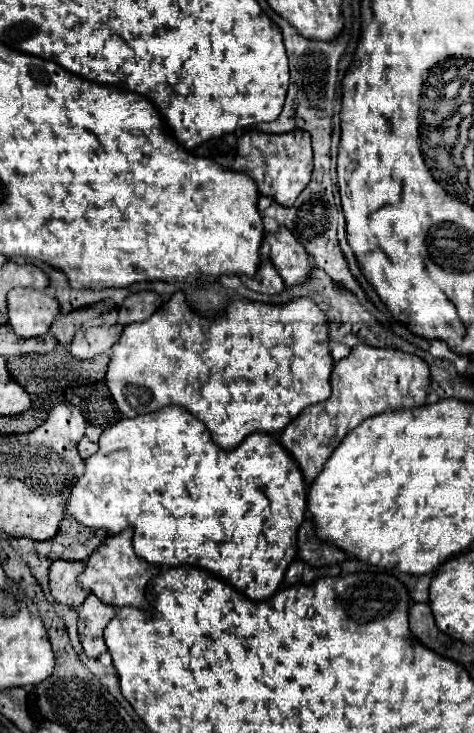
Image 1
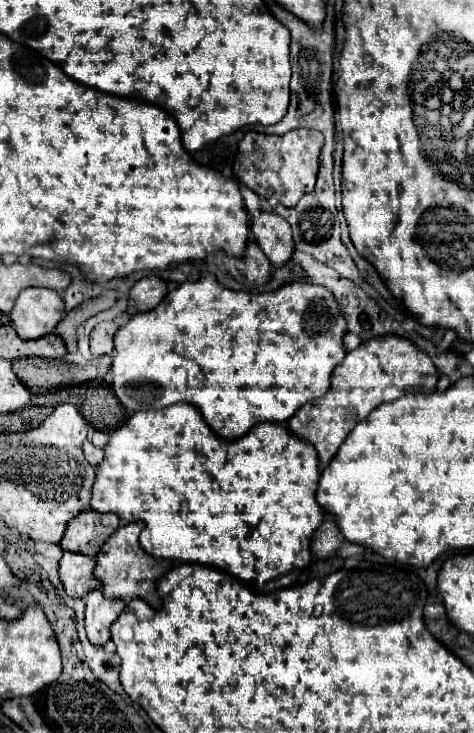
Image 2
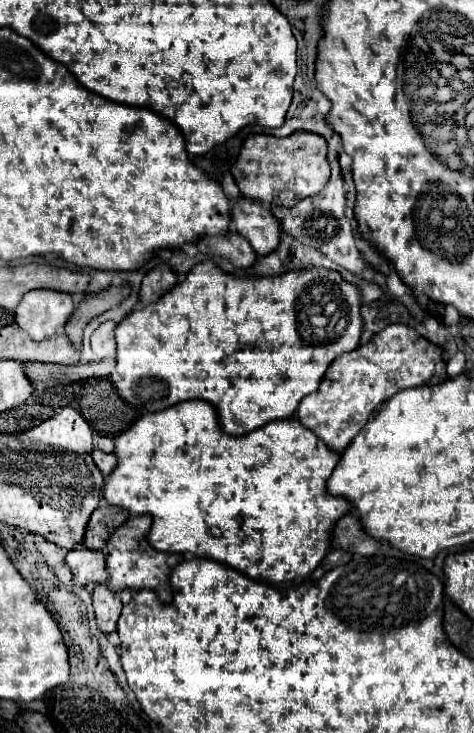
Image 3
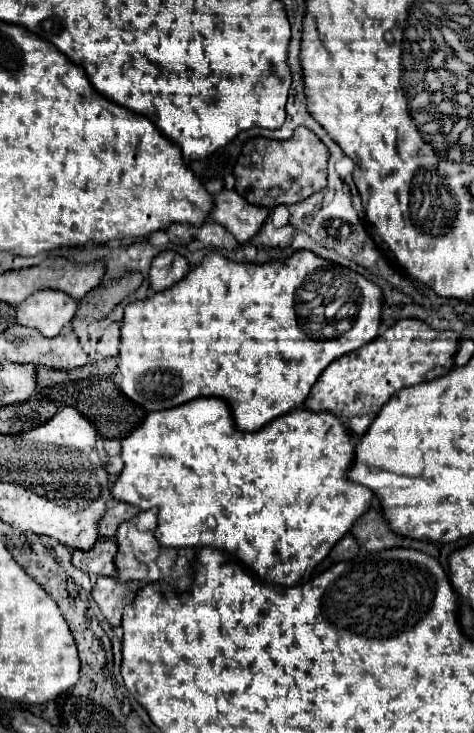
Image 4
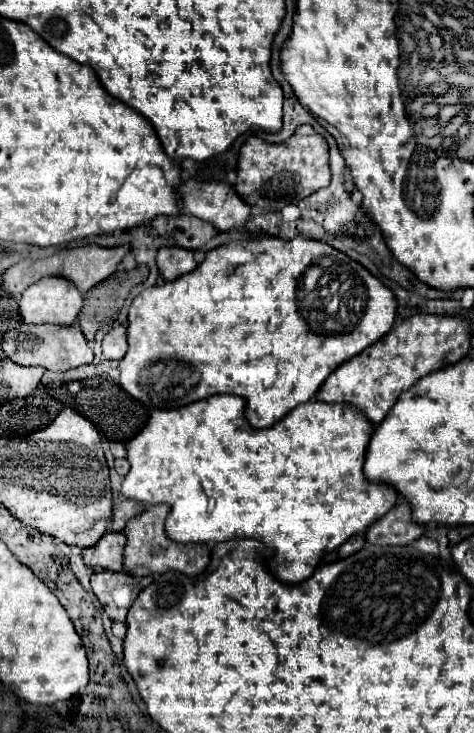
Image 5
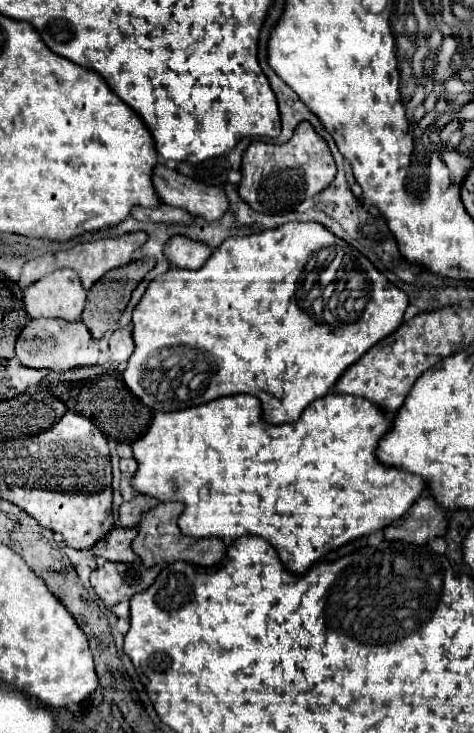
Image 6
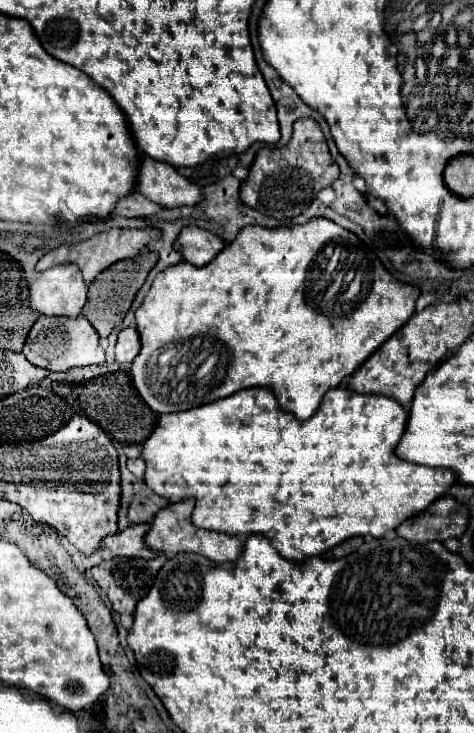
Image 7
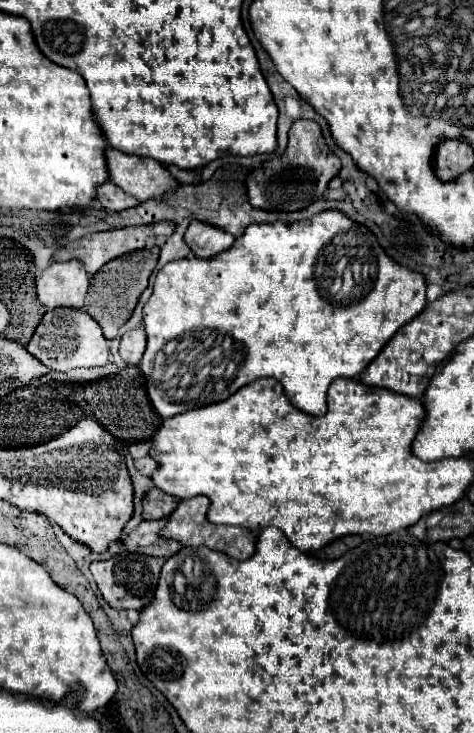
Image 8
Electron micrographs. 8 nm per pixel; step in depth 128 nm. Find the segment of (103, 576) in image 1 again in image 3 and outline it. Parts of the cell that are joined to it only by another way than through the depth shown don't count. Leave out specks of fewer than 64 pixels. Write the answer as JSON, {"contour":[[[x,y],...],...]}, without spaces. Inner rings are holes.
{"contour":[[[130,516],[128,522],[124,522],[112,536],[110,542],[106,546],[108,554],[106,554],[106,570],[110,574],[108,578],[108,586],[112,592],[122,592],[126,588],[132,590],[154,590],[158,594],[158,598],[162,598],[162,602],[170,602],[172,600],[172,592],[170,592],[170,574],[174,570],[174,566],[178,562],[182,562],[182,554],[172,554],[172,552],[158,552],[154,550],[148,540],[146,534],[152,526],[152,518],[150,516]]]}

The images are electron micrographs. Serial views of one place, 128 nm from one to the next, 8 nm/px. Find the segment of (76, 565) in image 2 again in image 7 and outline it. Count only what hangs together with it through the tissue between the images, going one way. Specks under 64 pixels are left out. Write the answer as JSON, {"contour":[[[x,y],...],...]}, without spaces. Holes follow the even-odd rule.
{"contour":[[[132,524],[124,532],[116,532],[112,536],[106,536],[102,540],[102,548],[108,548],[116,556],[126,558],[156,558],[156,552],[152,552],[144,544],[144,536],[148,532],[148,524]]]}

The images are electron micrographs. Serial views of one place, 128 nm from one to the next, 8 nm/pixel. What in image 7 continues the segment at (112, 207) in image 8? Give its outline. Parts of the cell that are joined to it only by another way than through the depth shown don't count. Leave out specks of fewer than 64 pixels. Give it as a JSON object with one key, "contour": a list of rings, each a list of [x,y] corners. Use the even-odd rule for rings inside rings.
{"contour":[[[134,192],[128,198],[120,200],[116,206],[116,214],[126,216],[126,218],[150,218],[158,214],[164,206],[158,206],[156,202],[150,202],[146,196]]]}

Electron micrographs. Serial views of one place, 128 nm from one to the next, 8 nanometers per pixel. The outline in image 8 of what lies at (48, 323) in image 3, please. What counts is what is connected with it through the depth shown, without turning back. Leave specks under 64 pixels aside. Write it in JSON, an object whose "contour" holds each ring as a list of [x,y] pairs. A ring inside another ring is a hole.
{"contour":[[[80,260],[54,262],[36,278],[38,302],[52,308],[82,308],[90,278]]]}

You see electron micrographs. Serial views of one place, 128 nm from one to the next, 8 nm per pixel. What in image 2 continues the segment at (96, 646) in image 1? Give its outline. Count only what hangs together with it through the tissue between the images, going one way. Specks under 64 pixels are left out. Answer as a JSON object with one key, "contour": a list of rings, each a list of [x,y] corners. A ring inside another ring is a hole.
{"contour":[[[100,590],[88,594],[84,626],[90,644],[104,646],[110,640],[110,626],[122,614],[124,606],[120,598],[104,598]]]}

